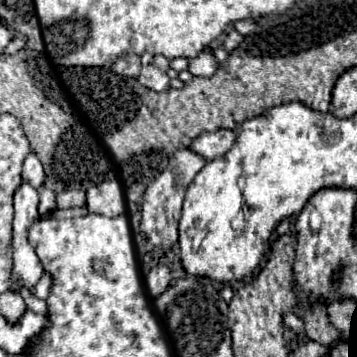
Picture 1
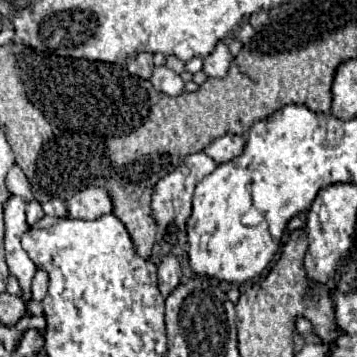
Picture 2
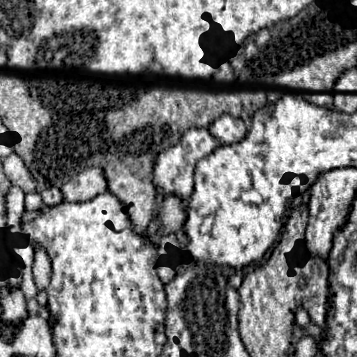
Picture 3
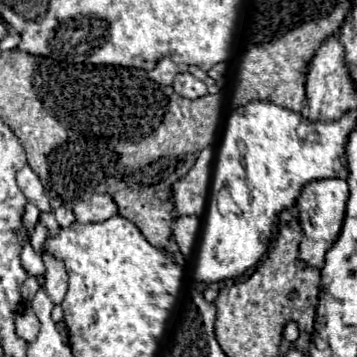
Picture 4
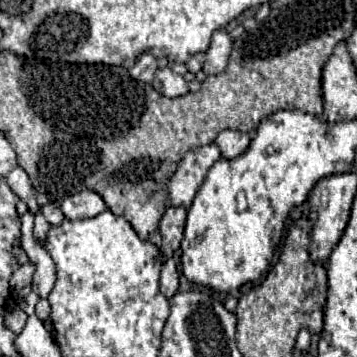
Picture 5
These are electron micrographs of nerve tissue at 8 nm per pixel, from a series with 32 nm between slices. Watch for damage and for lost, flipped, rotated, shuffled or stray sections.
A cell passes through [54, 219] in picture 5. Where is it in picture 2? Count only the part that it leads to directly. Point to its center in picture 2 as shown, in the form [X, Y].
[54, 207]

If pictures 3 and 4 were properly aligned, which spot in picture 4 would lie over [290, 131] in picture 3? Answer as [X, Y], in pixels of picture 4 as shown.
[264, 132]

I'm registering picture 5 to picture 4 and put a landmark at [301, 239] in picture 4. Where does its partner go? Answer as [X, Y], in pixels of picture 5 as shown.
[309, 241]

